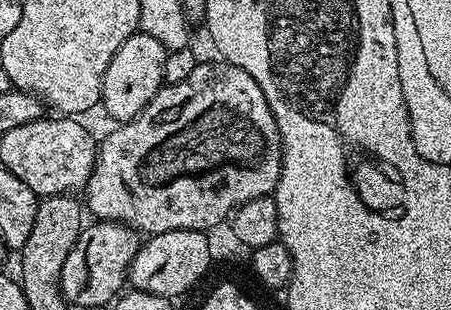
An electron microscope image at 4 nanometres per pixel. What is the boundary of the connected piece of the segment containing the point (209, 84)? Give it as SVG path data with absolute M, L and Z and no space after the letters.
M199 62L196 70L184 78L184 82L166 84L148 102L148 106L134 120L127 120L119 123L115 132L106 136L106 141L97 145L97 156L94 169L91 170L90 180L84 187L84 204L91 217L98 220L117 220L119 224L126 224L139 234L153 234L155 232L167 232L168 230L196 230L197 232L209 233L210 228L217 224L224 225L235 215L235 212L242 204L252 202L261 196L268 196L273 193L282 173L282 135L276 126L276 118L268 106L268 98L264 98L264 90L256 84L256 78L248 74L248 70L240 70L240 66L232 66L225 62L218 64L206 64Z

